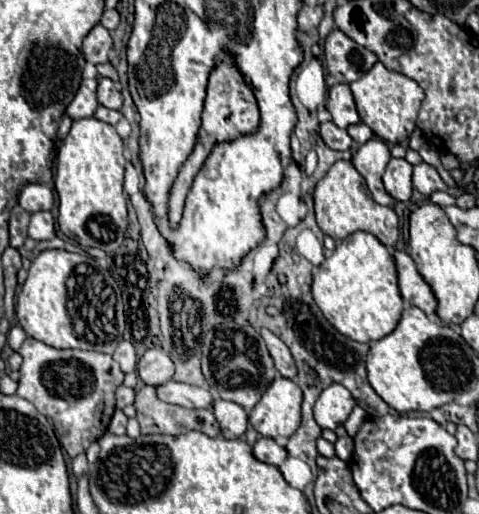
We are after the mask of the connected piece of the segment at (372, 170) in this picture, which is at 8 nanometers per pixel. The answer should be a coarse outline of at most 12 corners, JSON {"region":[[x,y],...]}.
{"region":[[371,138],[351,162],[365,178],[373,200],[393,208],[381,180],[391,152]]}

